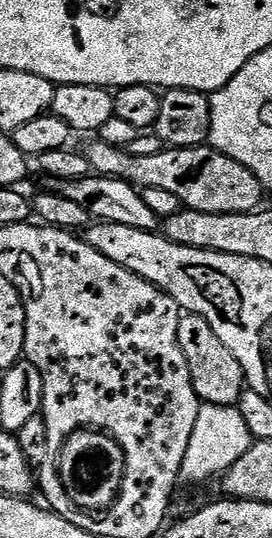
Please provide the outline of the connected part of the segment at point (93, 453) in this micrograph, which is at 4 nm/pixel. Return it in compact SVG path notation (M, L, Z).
M80 429L65 440L57 458L63 491L73 506L84 511L102 512L116 500L125 476L125 452L113 436L97 429Z

